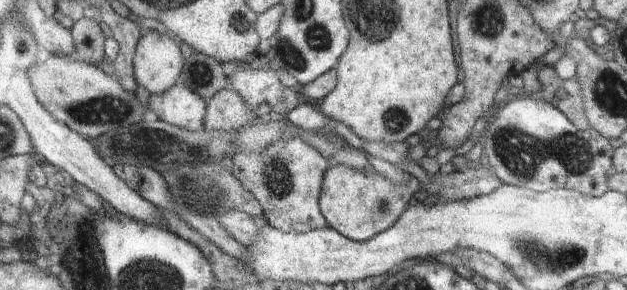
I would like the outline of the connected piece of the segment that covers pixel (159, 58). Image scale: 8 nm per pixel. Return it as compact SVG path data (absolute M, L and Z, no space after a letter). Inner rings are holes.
M157 30L143 32L134 53L134 76L150 95L174 87L181 65L181 51L171 36Z

